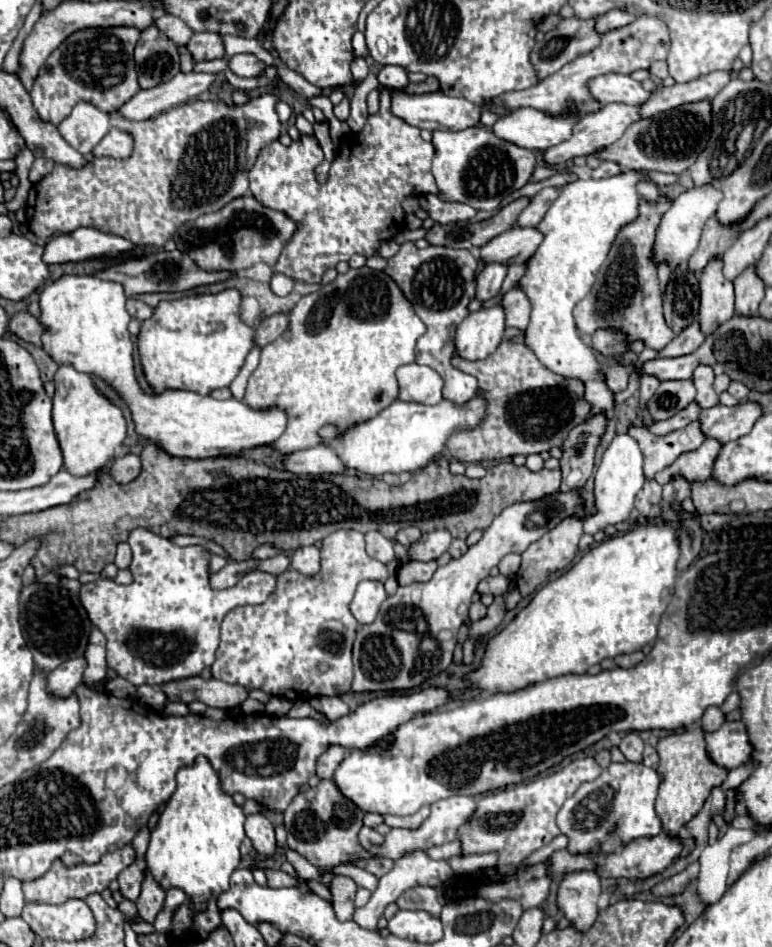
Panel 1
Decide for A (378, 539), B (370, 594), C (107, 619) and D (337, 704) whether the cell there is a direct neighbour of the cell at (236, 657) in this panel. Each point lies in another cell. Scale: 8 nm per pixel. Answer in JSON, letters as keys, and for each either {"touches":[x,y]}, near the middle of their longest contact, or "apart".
{"A":{"touches":[369,555]},"B":{"touches":[353,595]},"C":{"touches":[233,609]},"D":{"touches":[325,695]}}

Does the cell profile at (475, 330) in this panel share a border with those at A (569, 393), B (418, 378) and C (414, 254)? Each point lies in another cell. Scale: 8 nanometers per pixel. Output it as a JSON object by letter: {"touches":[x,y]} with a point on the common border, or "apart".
{"A":{"touches":[482,358]},"B":"apart","C":{"touches":[456,332]}}

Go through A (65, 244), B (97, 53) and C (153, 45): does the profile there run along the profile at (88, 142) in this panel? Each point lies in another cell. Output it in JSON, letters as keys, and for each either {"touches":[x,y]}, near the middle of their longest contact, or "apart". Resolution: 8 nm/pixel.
{"A":"apart","B":{"touches":[77,103]},"C":"apart"}

